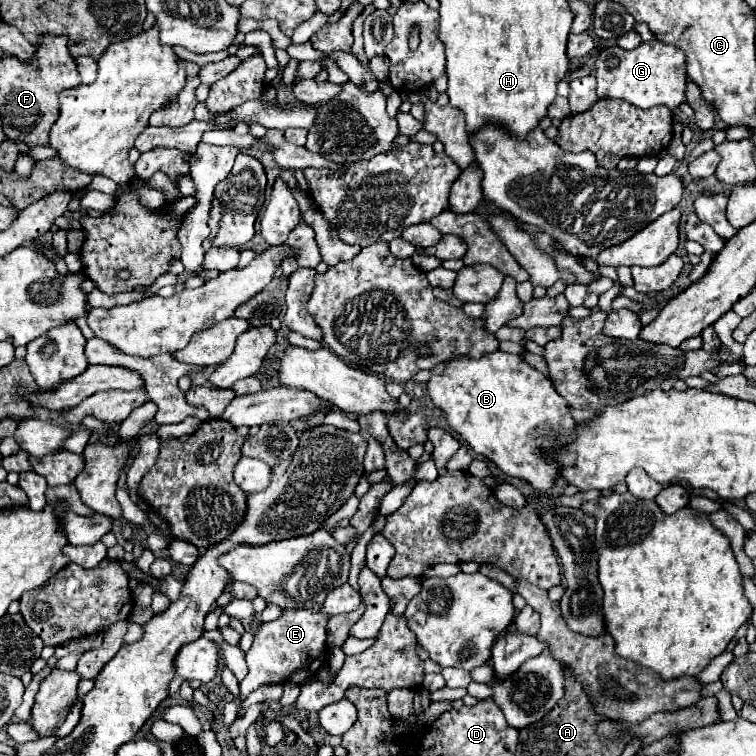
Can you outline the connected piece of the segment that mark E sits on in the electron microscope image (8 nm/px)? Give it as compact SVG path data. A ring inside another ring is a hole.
M313 604L313 608L297 608L297 610L283 610L283 614L273 622L261 622L253 636L253 646L245 654L245 660L249 664L247 678L239 684L239 698L235 698L231 704L219 704L217 710L221 712L221 720L225 726L229 726L237 716L237 706L241 700L245 700L253 690L257 690L261 684L305 684L313 680L321 668L321 664L327 662L329 646L327 646L327 622L329 614L325 614L323 604Z

